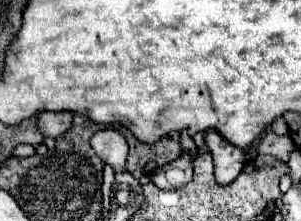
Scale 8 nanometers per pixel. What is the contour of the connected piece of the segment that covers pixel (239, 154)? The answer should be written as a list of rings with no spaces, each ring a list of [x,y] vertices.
[[[208,131],[204,135],[204,141],[206,141],[206,147],[214,159],[214,177],[216,177],[216,183],[218,185],[226,185],[226,183],[232,183],[238,173],[242,171],[244,167],[244,151],[230,145],[224,137],[220,137],[218,133],[214,131]]]

